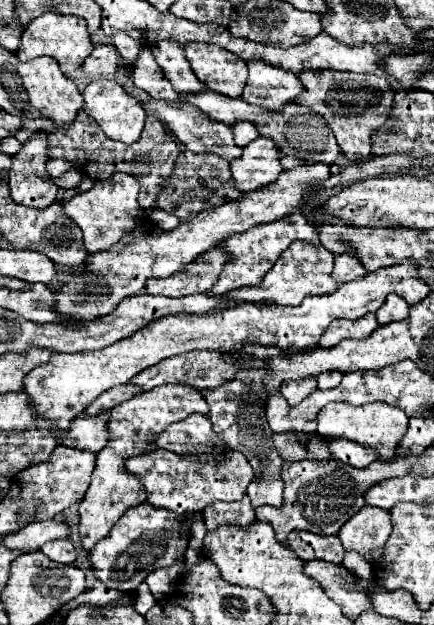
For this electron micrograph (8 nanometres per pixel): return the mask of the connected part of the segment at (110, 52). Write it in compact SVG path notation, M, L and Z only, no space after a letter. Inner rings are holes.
M112 44L96 46L92 50L92 56L84 60L82 68L90 78L112 78L120 70L120 56L116 52L116 46Z

